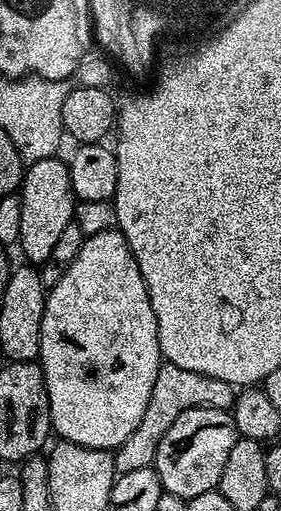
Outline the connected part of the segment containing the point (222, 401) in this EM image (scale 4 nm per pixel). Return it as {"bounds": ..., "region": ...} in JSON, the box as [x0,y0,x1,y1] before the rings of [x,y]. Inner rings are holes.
{"bounds":[114,361,237,474],"region":[[[164,361],[158,375],[154,378],[154,391],[150,391],[150,403],[146,403],[146,412],[142,415],[142,423],[134,427],[130,439],[114,450],[117,474],[126,471],[138,471],[142,467],[153,467],[158,443],[162,443],[162,435],[170,431],[174,419],[191,409],[223,409],[231,410],[236,401],[237,390],[222,379],[214,379],[214,375],[202,375],[198,371],[186,371],[186,367],[178,367],[174,363]]]}

